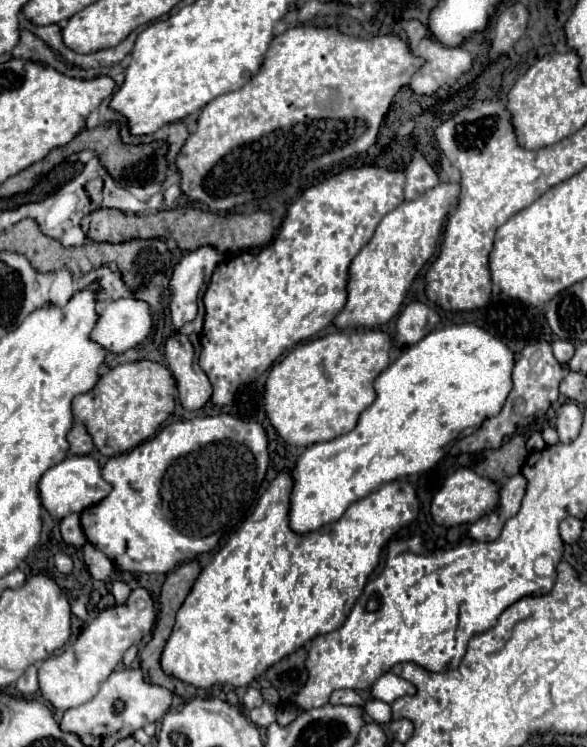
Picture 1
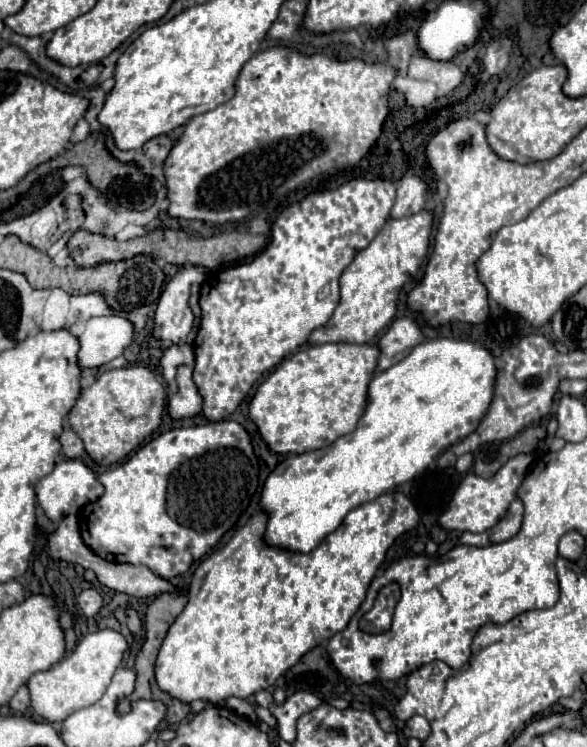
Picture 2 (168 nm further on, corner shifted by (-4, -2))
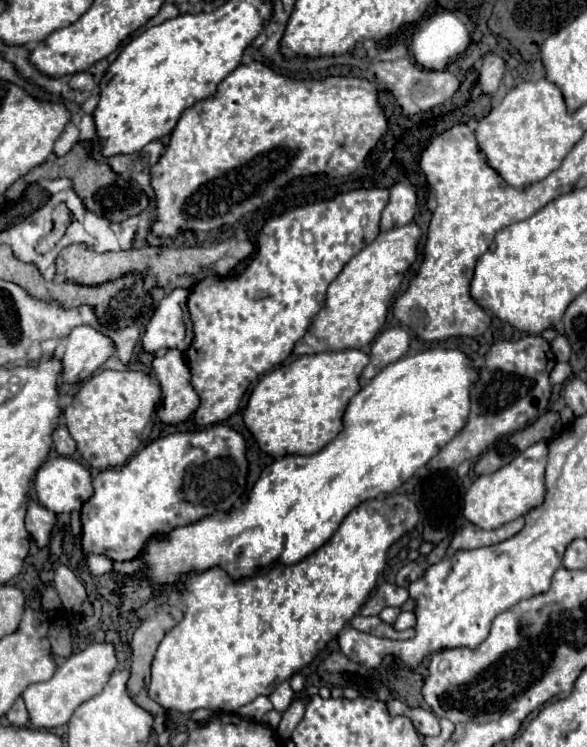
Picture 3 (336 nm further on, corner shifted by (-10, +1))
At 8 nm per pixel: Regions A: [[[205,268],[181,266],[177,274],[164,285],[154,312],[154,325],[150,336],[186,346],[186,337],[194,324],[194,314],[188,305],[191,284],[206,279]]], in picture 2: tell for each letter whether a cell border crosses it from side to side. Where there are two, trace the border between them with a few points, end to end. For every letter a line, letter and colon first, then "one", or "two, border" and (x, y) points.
A: one

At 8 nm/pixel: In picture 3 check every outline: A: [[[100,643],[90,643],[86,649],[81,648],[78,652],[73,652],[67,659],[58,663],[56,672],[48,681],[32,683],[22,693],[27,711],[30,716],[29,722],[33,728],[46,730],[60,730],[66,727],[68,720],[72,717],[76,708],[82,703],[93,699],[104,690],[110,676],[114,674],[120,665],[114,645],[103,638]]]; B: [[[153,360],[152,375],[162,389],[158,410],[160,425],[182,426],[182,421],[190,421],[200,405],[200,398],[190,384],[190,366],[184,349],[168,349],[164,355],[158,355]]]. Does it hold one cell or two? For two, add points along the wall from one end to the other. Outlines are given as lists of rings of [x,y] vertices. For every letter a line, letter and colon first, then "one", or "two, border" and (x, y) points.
A: one
B: one

